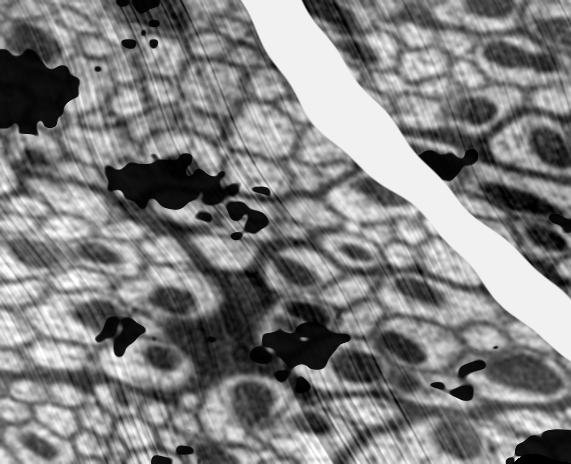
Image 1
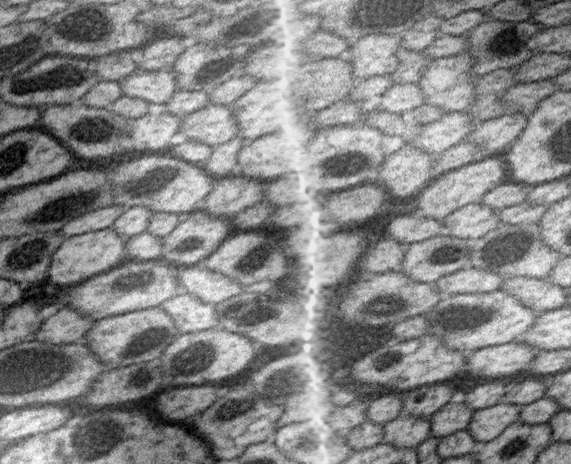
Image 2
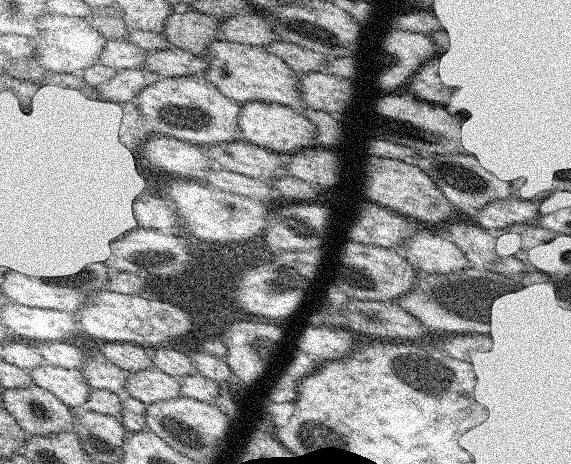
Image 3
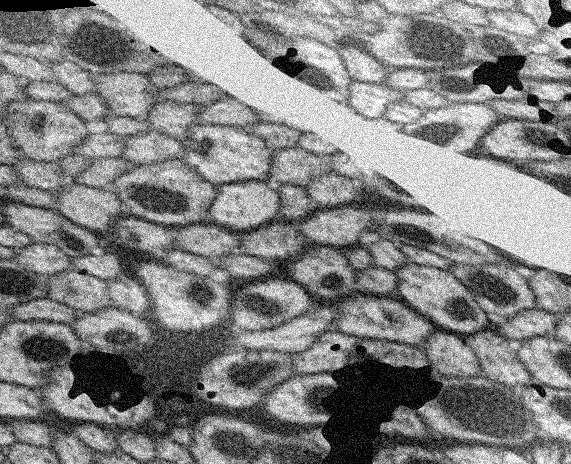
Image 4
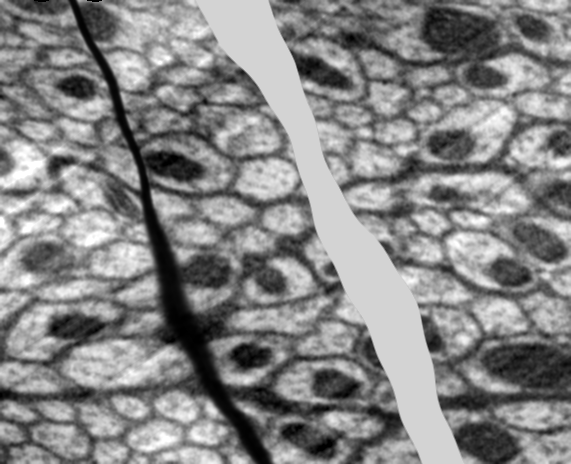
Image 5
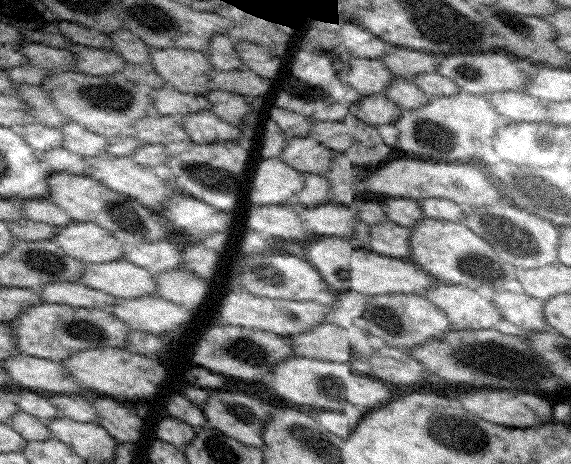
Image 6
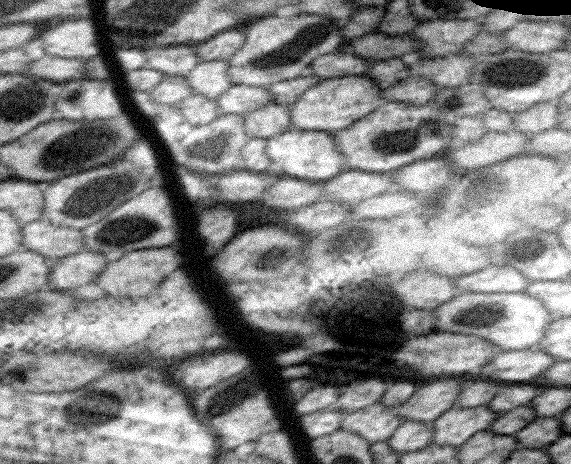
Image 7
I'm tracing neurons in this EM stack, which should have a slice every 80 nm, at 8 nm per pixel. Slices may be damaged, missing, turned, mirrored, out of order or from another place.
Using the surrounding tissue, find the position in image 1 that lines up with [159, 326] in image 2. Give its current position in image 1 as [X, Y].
[386, 330]

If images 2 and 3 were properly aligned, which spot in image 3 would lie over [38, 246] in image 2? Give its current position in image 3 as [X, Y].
[452, 172]

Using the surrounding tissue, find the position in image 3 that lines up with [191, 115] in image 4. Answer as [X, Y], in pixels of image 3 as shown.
[200, 29]

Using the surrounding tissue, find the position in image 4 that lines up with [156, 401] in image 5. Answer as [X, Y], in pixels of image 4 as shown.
[114, 433]

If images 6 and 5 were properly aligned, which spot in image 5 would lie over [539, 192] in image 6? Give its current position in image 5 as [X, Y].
[558, 191]

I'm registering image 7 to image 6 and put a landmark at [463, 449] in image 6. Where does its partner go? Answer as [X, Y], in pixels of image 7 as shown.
[87, 424]

